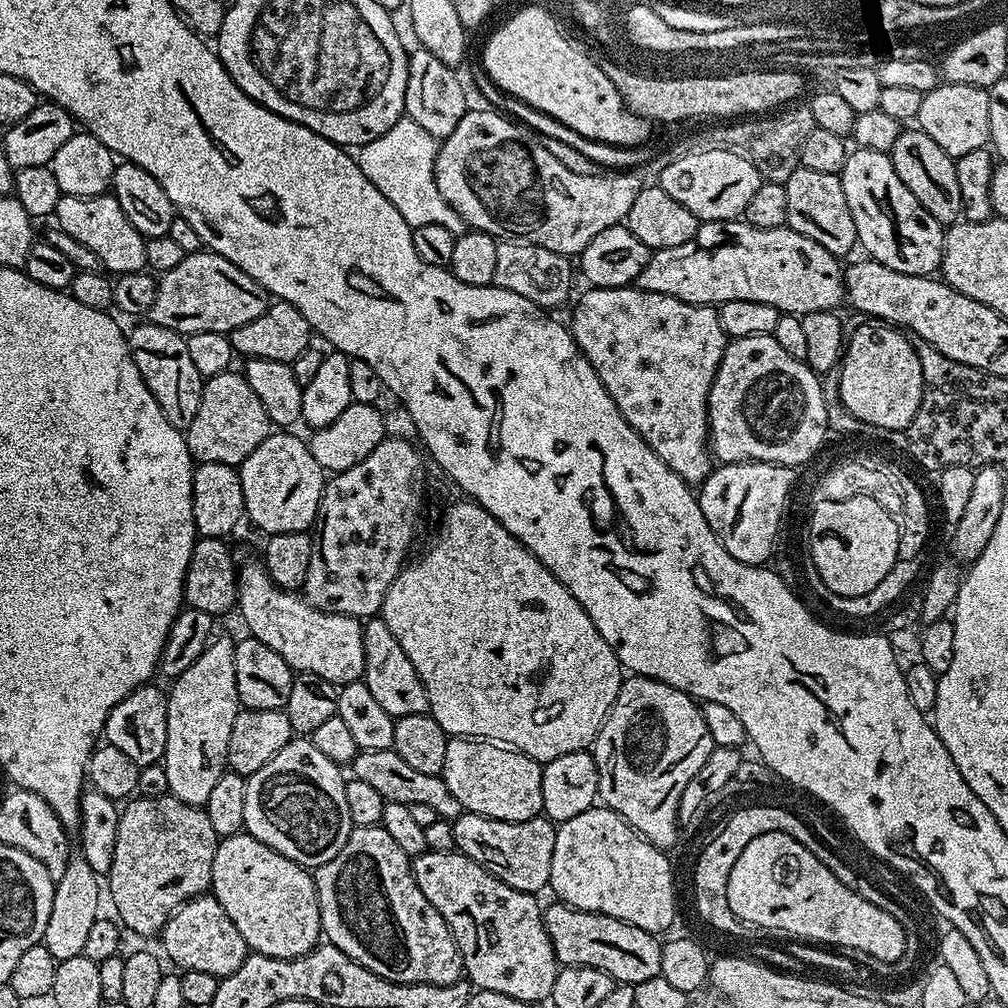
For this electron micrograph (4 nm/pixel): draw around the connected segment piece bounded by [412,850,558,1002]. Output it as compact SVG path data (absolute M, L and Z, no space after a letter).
M460 851L423 852L412 860L412 873L418 882L418 890L426 894L426 902L442 914L446 926L452 931L454 942L460 951L467 979L481 992L497 992L519 1000L547 1001L554 990L554 978L558 961L554 946L546 934L542 904L530 892L514 890L506 886L494 874L490 874L478 862L462 855Z

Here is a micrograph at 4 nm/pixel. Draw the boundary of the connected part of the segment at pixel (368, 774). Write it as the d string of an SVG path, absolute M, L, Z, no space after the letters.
M391 748L357 751L351 762L350 771L358 782L366 782L373 790L378 790L378 794L382 794L386 802L430 806L434 809L437 818L449 822L457 820L461 814L462 809L458 798L454 798L450 786L446 786L443 775L421 774L419 770L413 770L412 767L406 766L406 762L398 758L398 754Z

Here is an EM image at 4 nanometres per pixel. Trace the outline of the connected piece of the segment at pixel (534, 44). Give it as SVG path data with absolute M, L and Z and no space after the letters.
M524 8L485 42L482 67L503 92L570 126L570 130L578 130L586 138L623 148L643 145L649 121L626 107L613 82L583 50L560 33L555 18L546 9Z

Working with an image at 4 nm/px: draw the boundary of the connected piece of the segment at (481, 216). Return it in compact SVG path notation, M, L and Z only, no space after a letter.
M487 106L473 107L464 113L462 122L458 122L458 126L454 130L454 134L447 136L439 145L436 154L436 165L434 166L434 178L438 186L438 194L442 194L442 198L446 198L449 209L453 213L456 212L465 220L469 229L485 232L497 238L503 238L508 242L523 242L525 244L533 244L534 246L542 246L546 250L554 250L558 254L569 258L579 257L584 247L588 245L594 237L602 234L602 230L610 230L616 224L624 224L630 214L630 206L634 206L634 198L638 198L642 187L642 181L636 177L637 173L632 170L612 170L607 174L596 174L600 176L587 176L584 172L575 172L572 168L567 168L554 153L553 149L536 133L531 132L529 128L524 128L521 124L515 124L514 121L508 120L501 112L494 112Z

